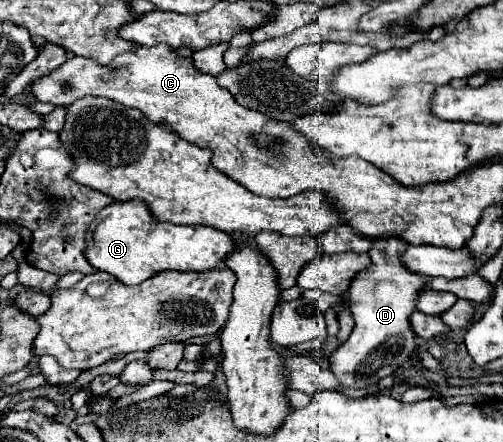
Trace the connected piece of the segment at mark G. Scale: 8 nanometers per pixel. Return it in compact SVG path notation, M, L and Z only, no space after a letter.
M139 199L131 201L113 201L107 205L101 213L97 213L97 219L91 223L89 239L87 239L87 259L89 263L99 269L107 271L113 277L117 277L125 285L137 285L145 279L149 279L153 273L175 269L175 271L211 271L217 269L217 265L233 251L233 237L225 231L205 227L205 225L173 225L173 223L161 223L155 221L149 205L141 203Z

